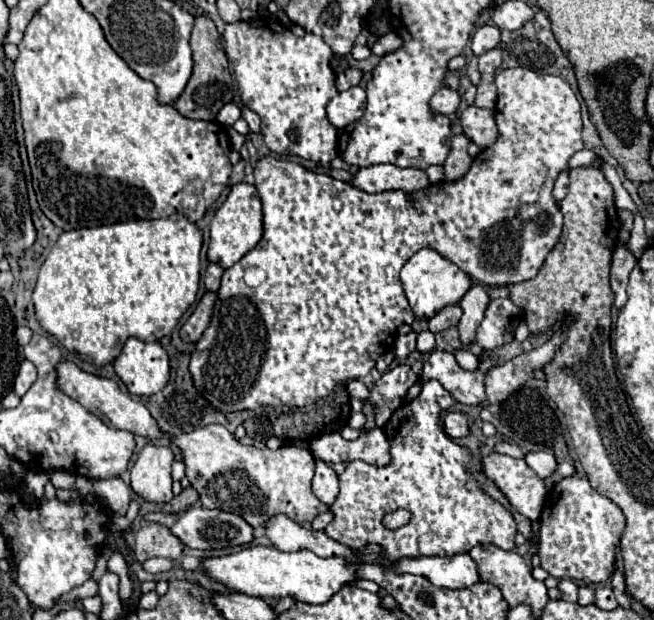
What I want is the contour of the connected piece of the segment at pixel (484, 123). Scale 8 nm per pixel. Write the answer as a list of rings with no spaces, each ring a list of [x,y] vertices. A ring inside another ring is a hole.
[[[468,106],[460,116],[460,124],[462,124],[464,134],[480,148],[488,148],[496,142],[498,128],[496,128],[496,120],[494,120],[492,110]]]

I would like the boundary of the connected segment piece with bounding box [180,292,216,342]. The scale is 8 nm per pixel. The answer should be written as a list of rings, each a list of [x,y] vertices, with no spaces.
[[[206,292],[198,306],[194,308],[192,316],[184,322],[184,326],[180,328],[180,338],[184,342],[198,342],[202,332],[208,328],[210,324],[210,316],[212,316],[212,306],[214,306],[214,300],[216,300],[216,294],[214,292]]]

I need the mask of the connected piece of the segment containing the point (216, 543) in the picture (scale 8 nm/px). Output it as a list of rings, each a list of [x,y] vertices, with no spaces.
[[[188,508],[172,526],[172,532],[190,548],[214,550],[252,542],[252,526],[230,512]]]

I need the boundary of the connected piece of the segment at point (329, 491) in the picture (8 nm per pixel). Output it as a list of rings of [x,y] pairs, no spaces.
[[[316,460],[316,474],[312,478],[312,492],[318,500],[332,506],[338,496],[338,474],[322,460]]]

